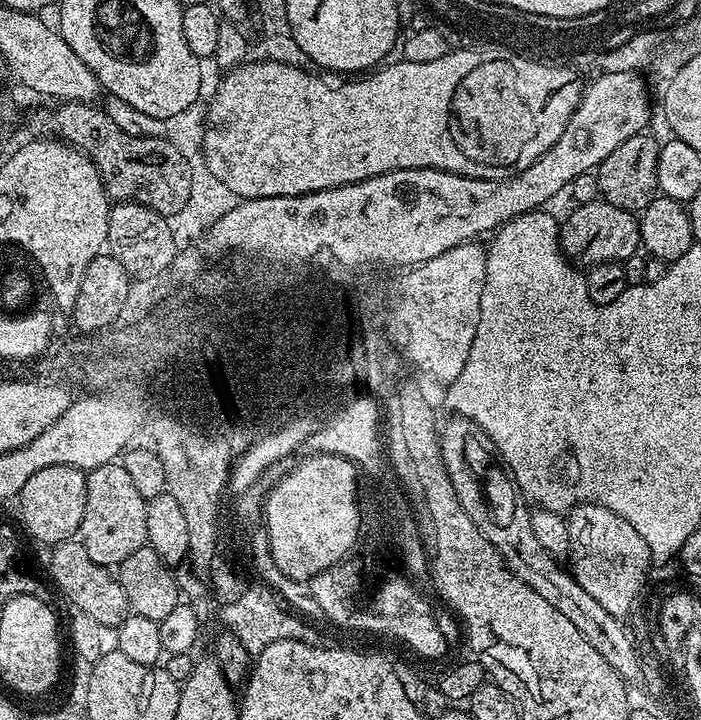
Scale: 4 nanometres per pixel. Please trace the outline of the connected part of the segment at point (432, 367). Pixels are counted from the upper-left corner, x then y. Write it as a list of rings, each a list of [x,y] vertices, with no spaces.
[[[469,242],[451,248],[438,258],[430,258],[427,268],[418,272],[410,268],[411,276],[404,271],[400,275],[400,300],[392,304],[392,336],[396,336],[397,349],[421,377],[429,376],[441,386],[454,382],[453,376],[466,364],[468,344],[472,343],[478,328],[480,303],[482,302],[482,282],[484,281],[485,245],[480,242]]]

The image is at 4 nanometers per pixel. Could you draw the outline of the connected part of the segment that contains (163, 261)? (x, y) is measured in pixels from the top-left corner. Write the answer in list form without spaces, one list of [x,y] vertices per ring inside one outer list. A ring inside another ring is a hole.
[[[133,200],[116,202],[109,207],[107,251],[128,271],[129,277],[151,281],[173,261],[174,234],[169,217],[158,214]]]

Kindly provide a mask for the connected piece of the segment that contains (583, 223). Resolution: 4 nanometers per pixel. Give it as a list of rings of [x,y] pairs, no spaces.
[[[603,198],[588,204],[576,204],[573,212],[560,224],[560,246],[569,260],[580,266],[593,266],[602,263],[623,262],[641,251],[640,222],[635,212],[627,212],[618,206],[608,204]]]

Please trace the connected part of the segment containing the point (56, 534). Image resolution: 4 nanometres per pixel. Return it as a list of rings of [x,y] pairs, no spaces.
[[[74,465],[49,466],[44,470],[39,470],[36,474],[31,475],[30,480],[21,489],[18,495],[20,502],[20,520],[24,523],[24,528],[40,544],[51,546],[71,540],[80,531],[82,514],[86,510],[86,476],[83,471]]]

